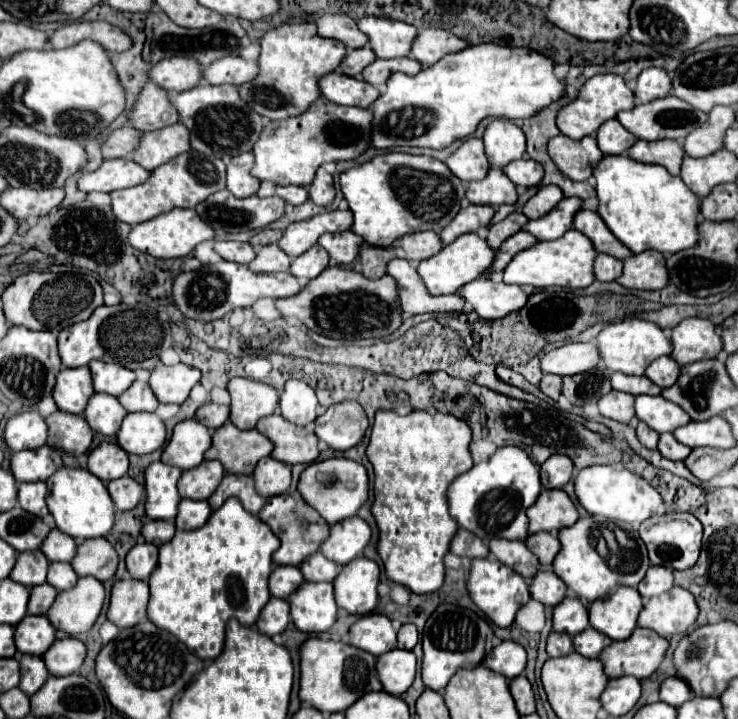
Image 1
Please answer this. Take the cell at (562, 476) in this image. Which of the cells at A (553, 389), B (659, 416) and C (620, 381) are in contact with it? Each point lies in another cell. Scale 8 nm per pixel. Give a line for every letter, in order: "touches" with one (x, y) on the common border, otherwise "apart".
A: apart
B: apart
C: apart

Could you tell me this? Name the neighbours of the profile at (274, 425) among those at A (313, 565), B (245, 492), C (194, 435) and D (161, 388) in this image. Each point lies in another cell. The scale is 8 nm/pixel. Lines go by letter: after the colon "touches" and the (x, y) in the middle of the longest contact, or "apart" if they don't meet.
A: apart
B: apart
C: apart
D: apart

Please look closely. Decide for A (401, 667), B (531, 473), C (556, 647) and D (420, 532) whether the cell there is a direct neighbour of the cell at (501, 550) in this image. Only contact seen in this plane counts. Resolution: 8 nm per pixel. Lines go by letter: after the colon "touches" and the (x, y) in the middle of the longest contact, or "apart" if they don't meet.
A: apart
B: touches (511, 539)
C: apart
D: apart

